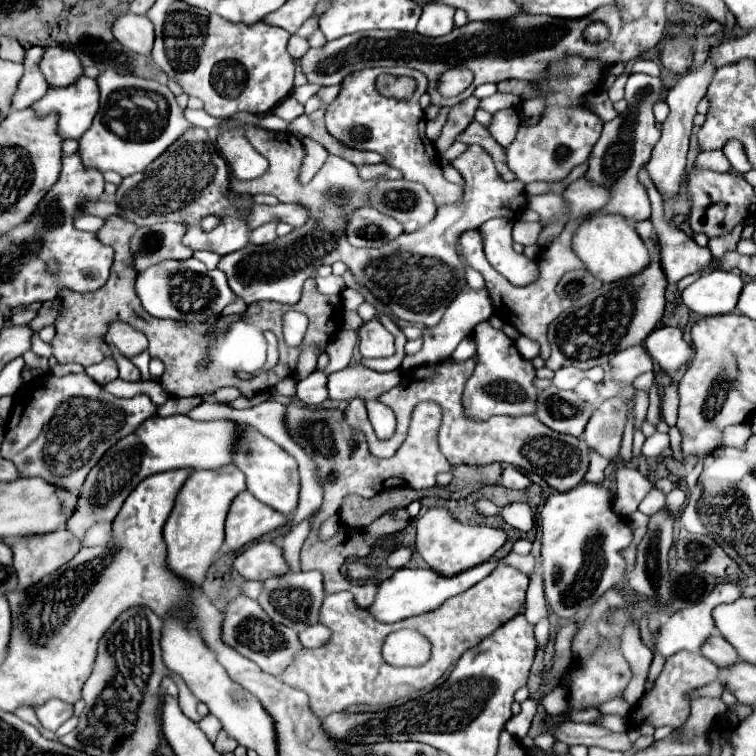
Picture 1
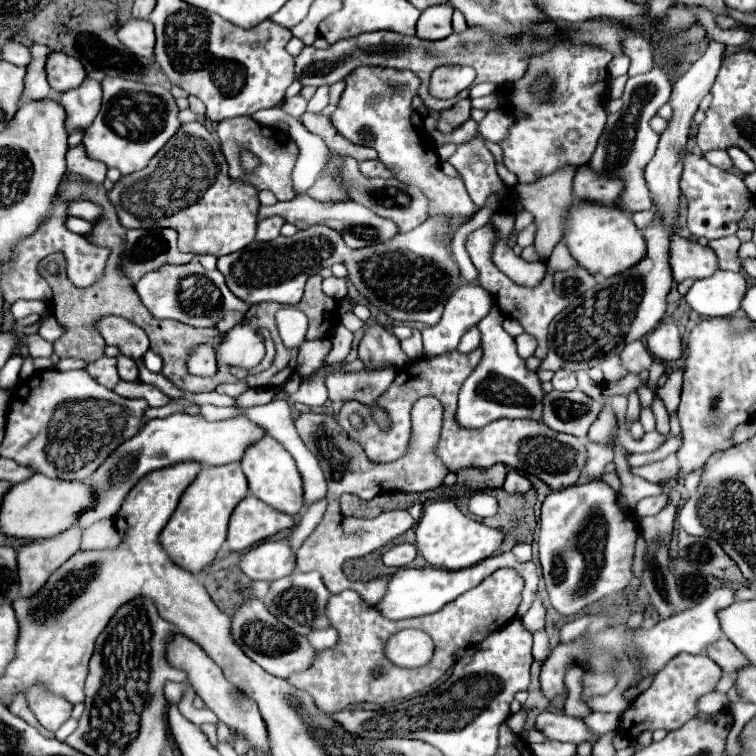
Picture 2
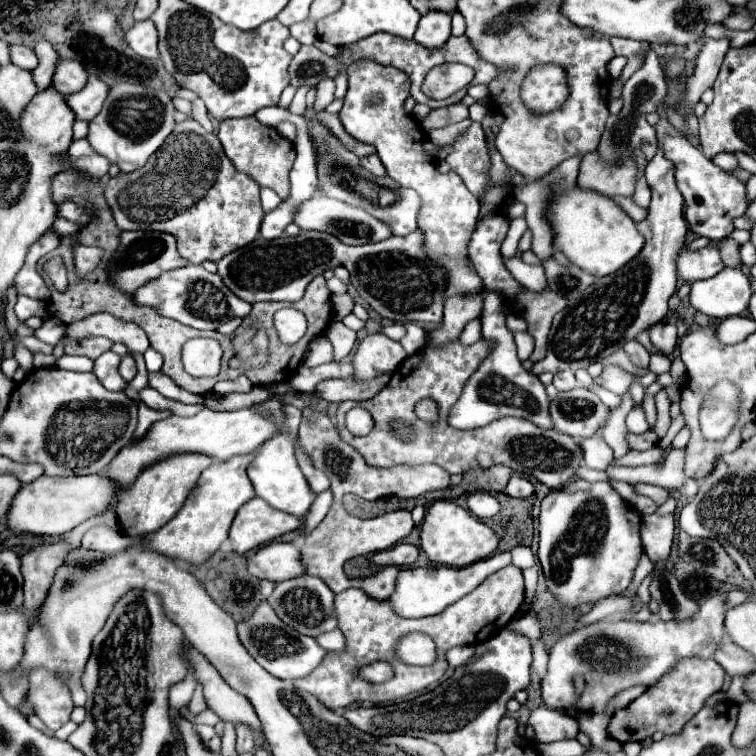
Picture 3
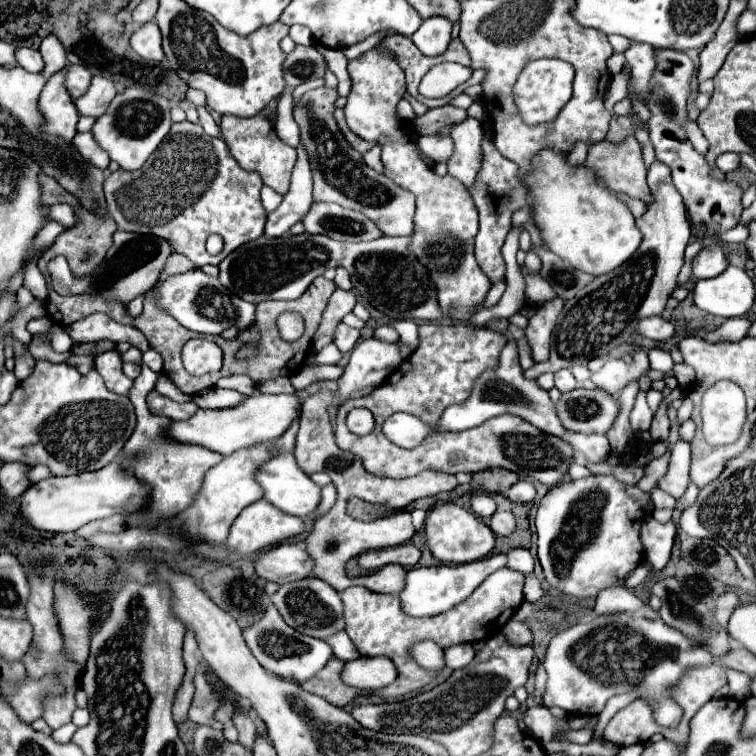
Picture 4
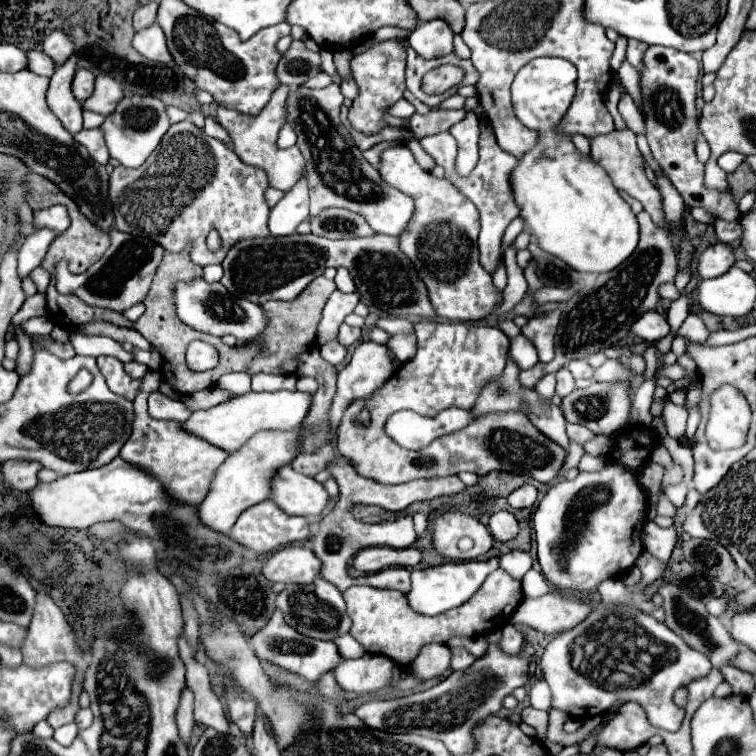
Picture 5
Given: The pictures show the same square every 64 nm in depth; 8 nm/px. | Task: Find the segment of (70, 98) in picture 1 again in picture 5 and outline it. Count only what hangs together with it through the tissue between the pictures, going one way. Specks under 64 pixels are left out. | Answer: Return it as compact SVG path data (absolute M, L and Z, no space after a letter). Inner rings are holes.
M96 76L94 92L88 100L82 102L82 110L98 112L108 116L122 98L122 84L116 82L112 76Z

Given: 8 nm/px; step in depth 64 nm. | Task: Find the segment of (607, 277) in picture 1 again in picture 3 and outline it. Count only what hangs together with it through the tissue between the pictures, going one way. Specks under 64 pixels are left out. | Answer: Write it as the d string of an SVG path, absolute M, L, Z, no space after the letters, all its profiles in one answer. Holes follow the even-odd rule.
M578 186L554 196L548 218L554 226L554 248L562 250L572 264L594 276L608 276L616 272L628 264L628 260L634 260L644 248L644 238L634 220L618 204L614 204L612 198Z

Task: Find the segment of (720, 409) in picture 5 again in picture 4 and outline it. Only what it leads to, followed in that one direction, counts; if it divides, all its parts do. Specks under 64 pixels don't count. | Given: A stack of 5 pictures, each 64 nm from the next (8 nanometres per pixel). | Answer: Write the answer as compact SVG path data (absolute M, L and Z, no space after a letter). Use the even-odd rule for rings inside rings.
M720 380L704 392L702 410L704 410L704 436L708 436L708 444L712 444L712 446L730 444L738 438L738 434L742 430L742 424L746 420L744 392L740 390L740 386L728 382L728 380Z

